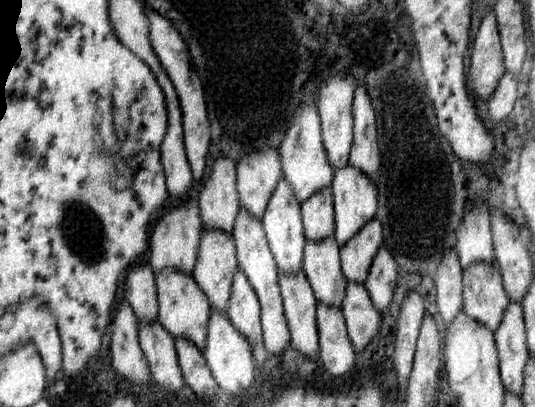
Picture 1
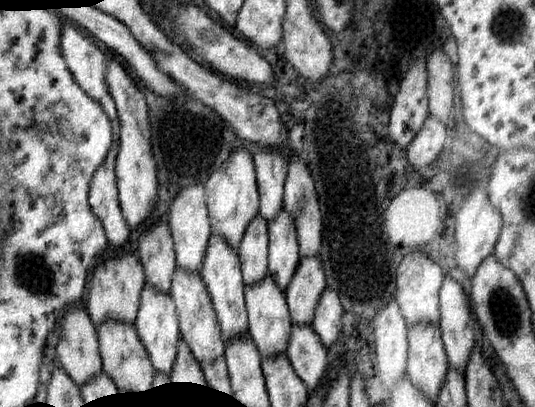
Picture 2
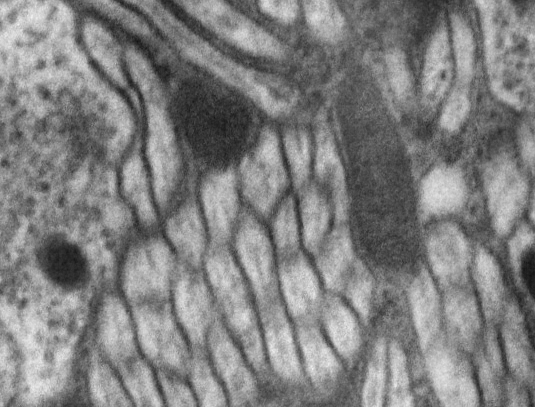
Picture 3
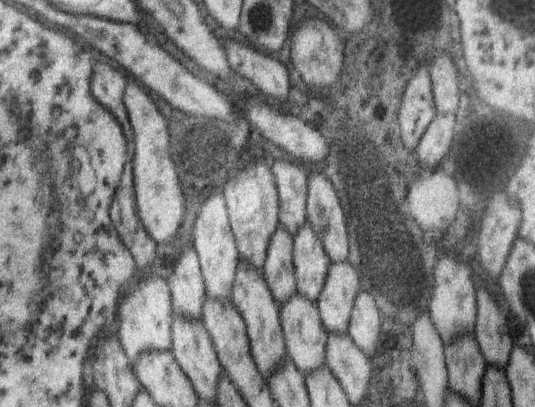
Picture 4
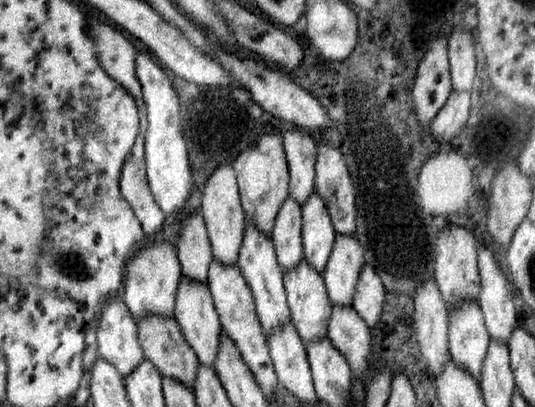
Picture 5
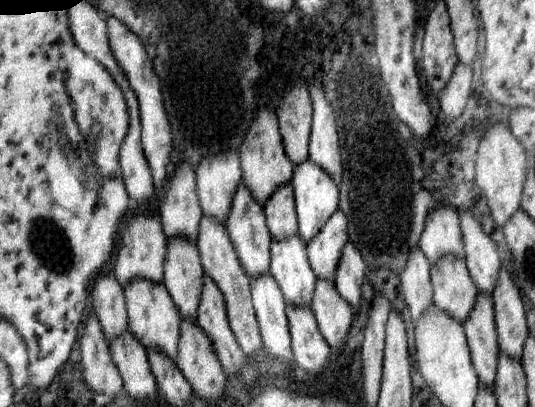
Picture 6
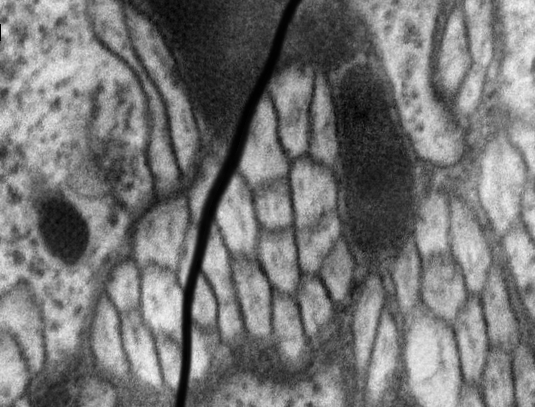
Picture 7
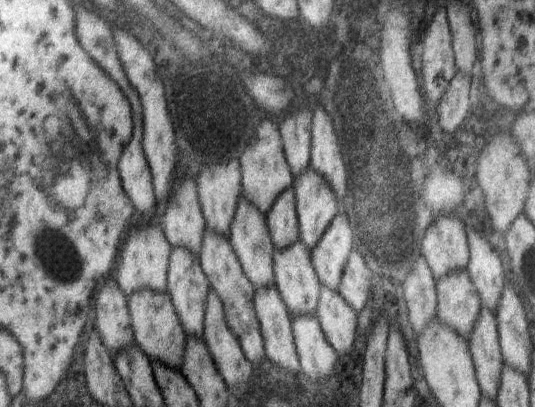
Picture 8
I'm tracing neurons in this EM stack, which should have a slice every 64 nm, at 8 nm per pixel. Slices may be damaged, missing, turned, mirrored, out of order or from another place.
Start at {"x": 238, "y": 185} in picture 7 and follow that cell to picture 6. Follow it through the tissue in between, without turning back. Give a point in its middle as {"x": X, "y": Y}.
{"x": 246, "y": 226}

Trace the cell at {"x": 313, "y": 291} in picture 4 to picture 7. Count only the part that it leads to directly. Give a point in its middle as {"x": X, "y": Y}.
{"x": 314, "y": 190}

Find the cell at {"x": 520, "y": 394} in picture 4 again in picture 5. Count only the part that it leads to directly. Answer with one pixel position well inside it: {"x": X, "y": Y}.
{"x": 528, "y": 362}

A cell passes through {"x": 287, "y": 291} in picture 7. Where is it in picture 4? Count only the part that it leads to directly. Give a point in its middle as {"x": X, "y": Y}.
{"x": 306, "y": 341}

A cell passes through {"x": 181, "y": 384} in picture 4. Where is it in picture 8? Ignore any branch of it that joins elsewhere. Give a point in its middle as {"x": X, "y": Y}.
{"x": 157, "y": 331}

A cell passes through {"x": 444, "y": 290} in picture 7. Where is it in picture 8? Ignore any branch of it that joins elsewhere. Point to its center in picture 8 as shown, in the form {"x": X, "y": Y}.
{"x": 458, "y": 305}

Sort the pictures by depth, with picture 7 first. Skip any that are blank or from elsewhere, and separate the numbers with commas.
7, 1, 6, 8, 3, 2, 5, 4

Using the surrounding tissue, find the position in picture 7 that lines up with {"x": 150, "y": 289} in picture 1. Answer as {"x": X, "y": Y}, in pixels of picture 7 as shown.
{"x": 135, "y": 293}

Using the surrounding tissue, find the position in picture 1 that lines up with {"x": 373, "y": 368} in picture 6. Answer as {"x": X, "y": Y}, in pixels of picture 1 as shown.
{"x": 404, "y": 382}

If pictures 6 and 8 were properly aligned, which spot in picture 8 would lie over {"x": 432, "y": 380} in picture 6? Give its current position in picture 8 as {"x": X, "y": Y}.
{"x": 432, "y": 380}

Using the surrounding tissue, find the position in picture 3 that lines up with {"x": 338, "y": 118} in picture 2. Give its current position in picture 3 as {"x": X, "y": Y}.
{"x": 364, "y": 96}

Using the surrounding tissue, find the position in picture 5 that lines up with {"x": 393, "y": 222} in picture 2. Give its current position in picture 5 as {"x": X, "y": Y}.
{"x": 424, "y": 189}

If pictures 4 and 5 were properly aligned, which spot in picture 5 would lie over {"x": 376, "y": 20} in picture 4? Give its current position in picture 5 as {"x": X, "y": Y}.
{"x": 393, "y": 3}

